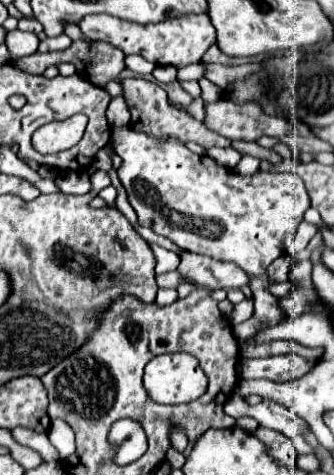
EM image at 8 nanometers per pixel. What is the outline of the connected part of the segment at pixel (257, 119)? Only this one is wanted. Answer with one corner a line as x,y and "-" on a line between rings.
223,96
219,102
207,104
205,126
225,138
247,142
255,142
261,136
280,139
294,131
292,123
282,117
263,114
255,104
237,106

